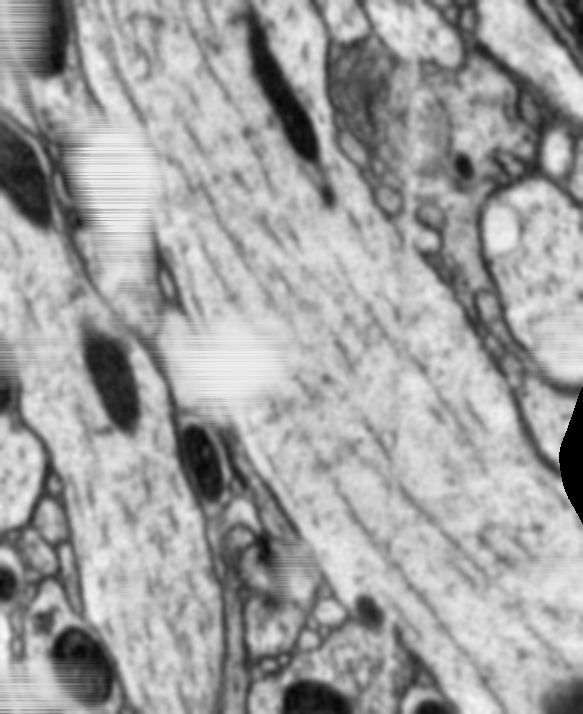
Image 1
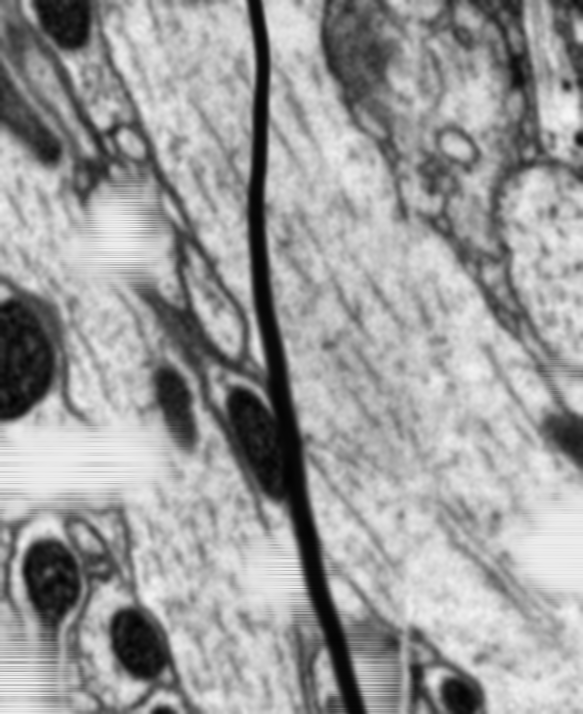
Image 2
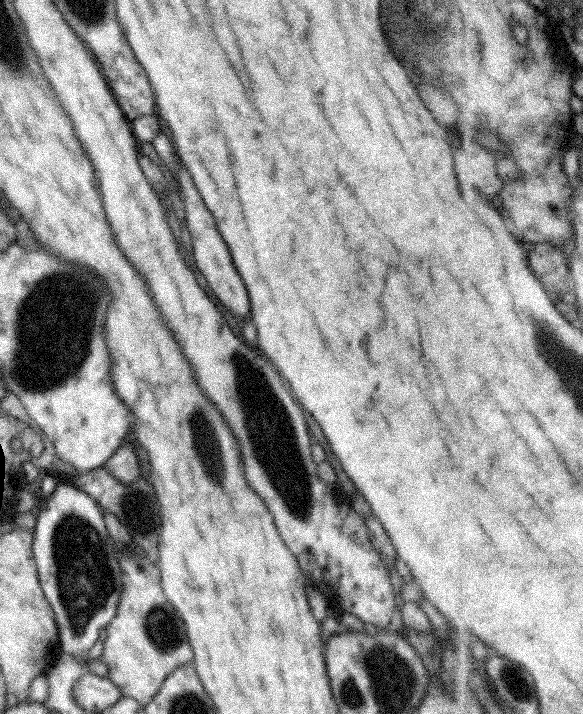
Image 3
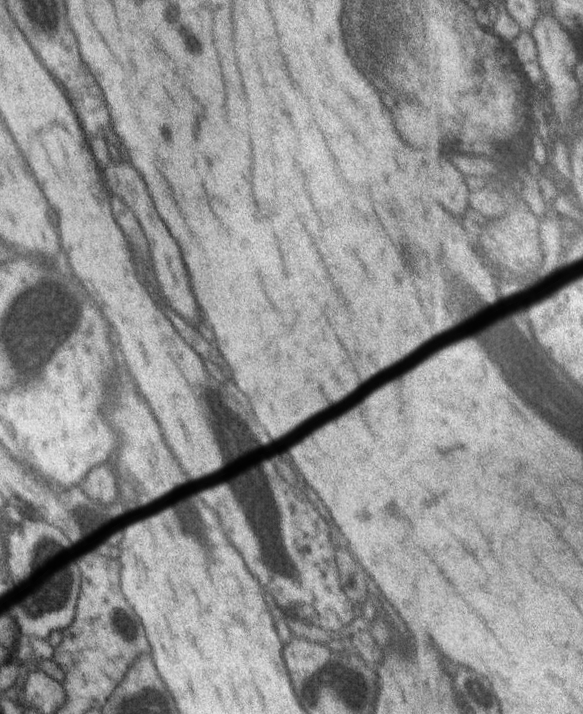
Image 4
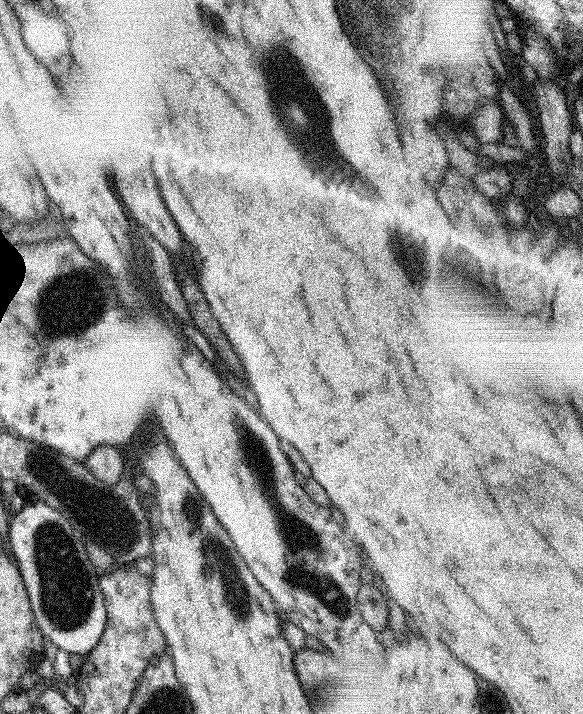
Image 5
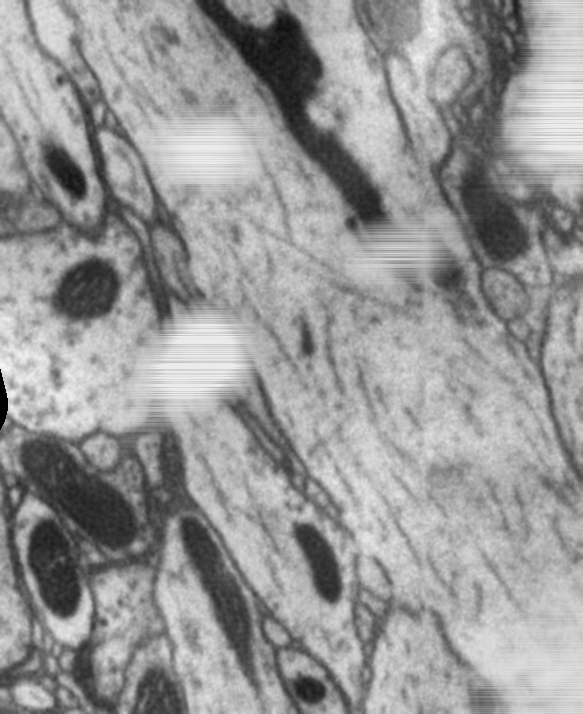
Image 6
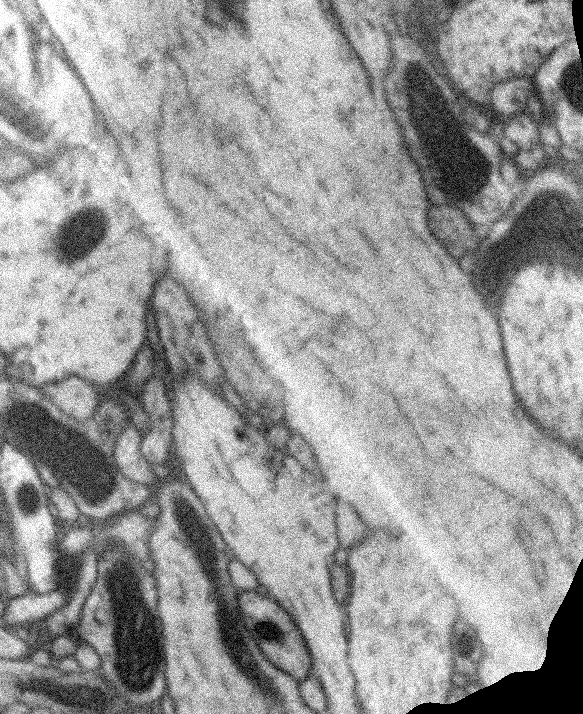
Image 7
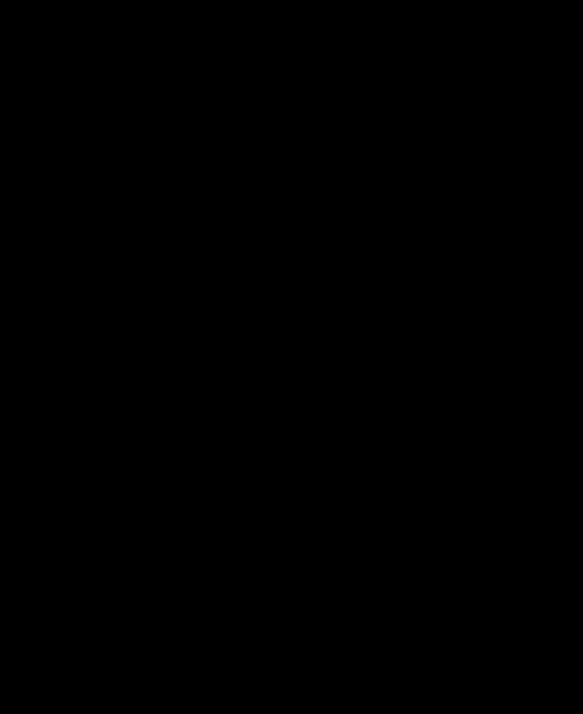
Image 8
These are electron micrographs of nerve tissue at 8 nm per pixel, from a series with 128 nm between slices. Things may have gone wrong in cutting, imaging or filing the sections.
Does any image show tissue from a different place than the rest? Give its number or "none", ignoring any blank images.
none

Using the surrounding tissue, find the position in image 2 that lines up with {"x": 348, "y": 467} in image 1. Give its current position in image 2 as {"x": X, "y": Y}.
{"x": 354, "y": 440}

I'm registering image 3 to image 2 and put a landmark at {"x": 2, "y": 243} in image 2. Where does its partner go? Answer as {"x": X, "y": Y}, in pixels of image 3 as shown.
{"x": 34, "y": 226}

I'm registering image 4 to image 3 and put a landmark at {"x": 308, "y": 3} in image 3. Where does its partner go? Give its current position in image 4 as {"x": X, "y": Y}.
{"x": 265, "y": 20}

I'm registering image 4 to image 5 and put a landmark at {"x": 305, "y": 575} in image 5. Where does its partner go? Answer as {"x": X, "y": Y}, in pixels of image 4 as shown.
{"x": 288, "y": 559}

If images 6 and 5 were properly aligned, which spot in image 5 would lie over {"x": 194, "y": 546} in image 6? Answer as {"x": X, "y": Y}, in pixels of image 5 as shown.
{"x": 203, "y": 549}

